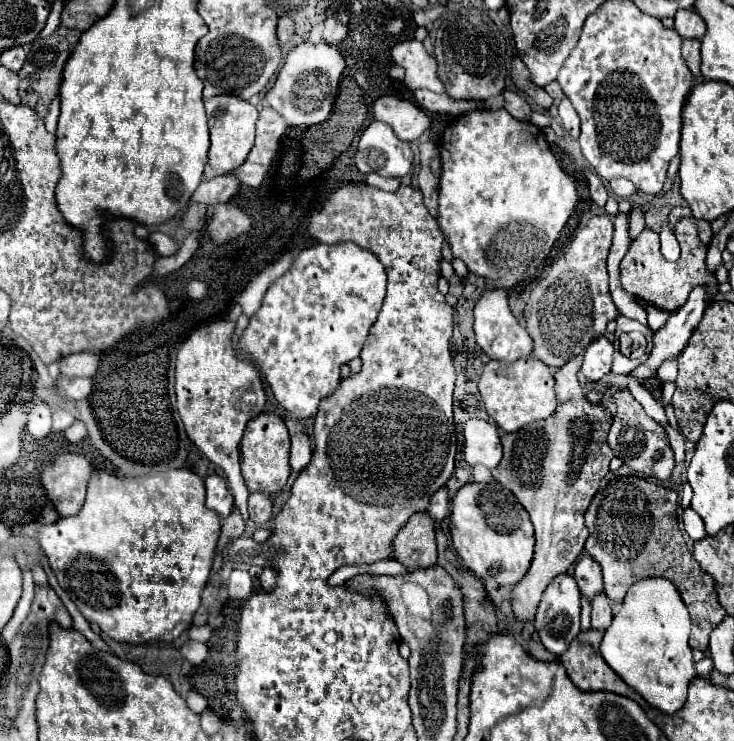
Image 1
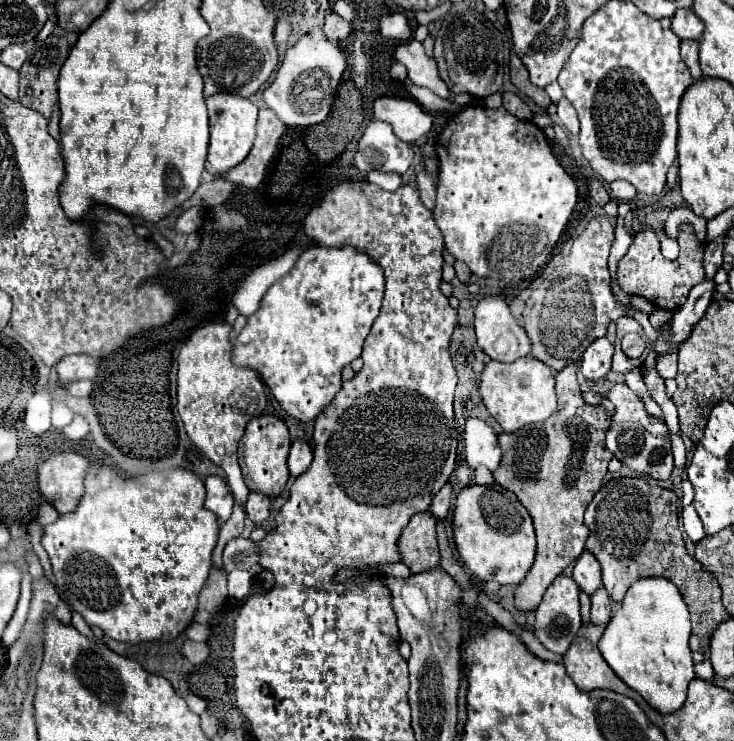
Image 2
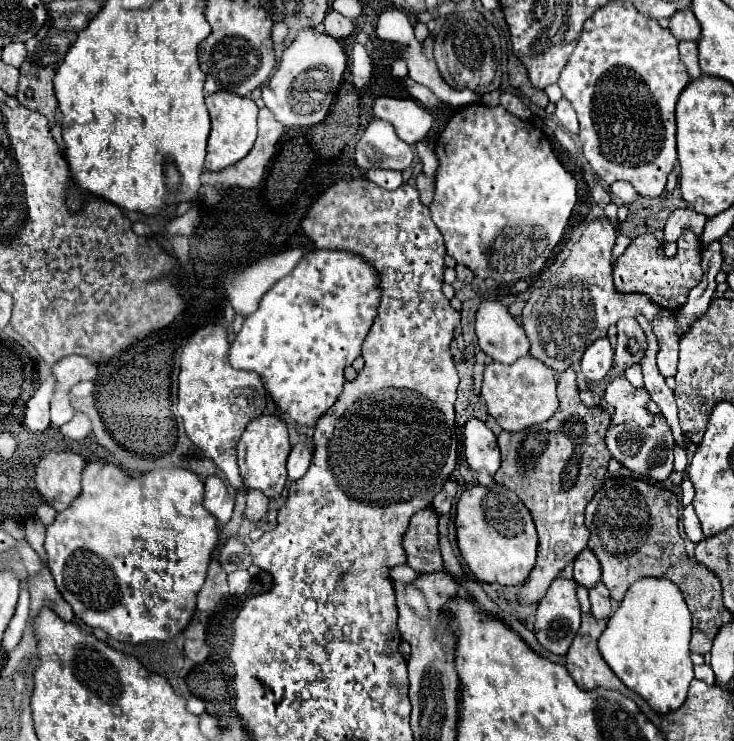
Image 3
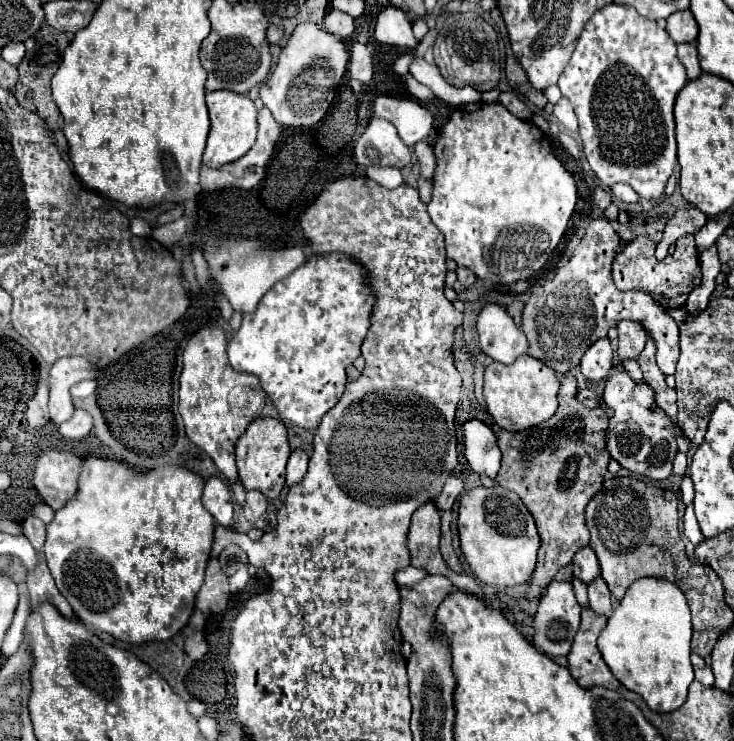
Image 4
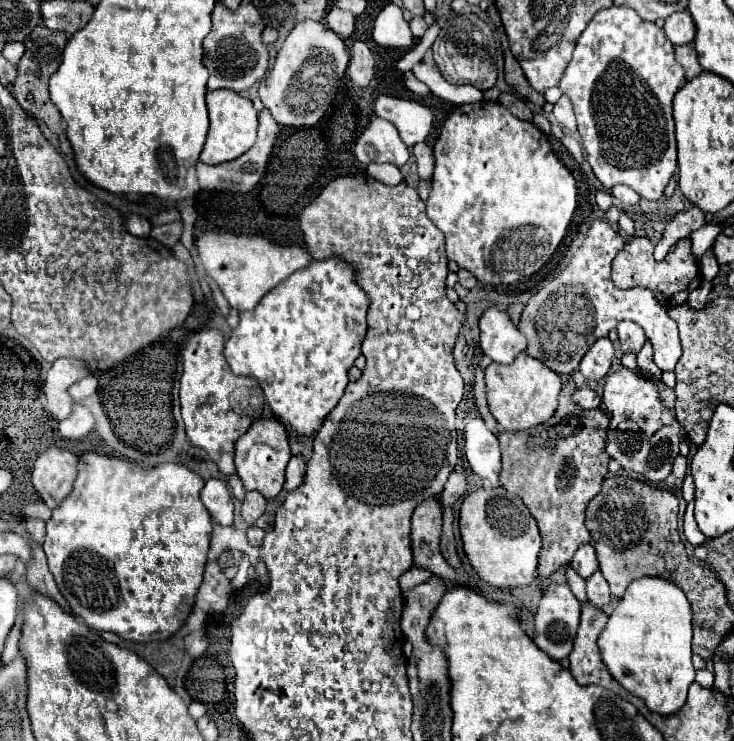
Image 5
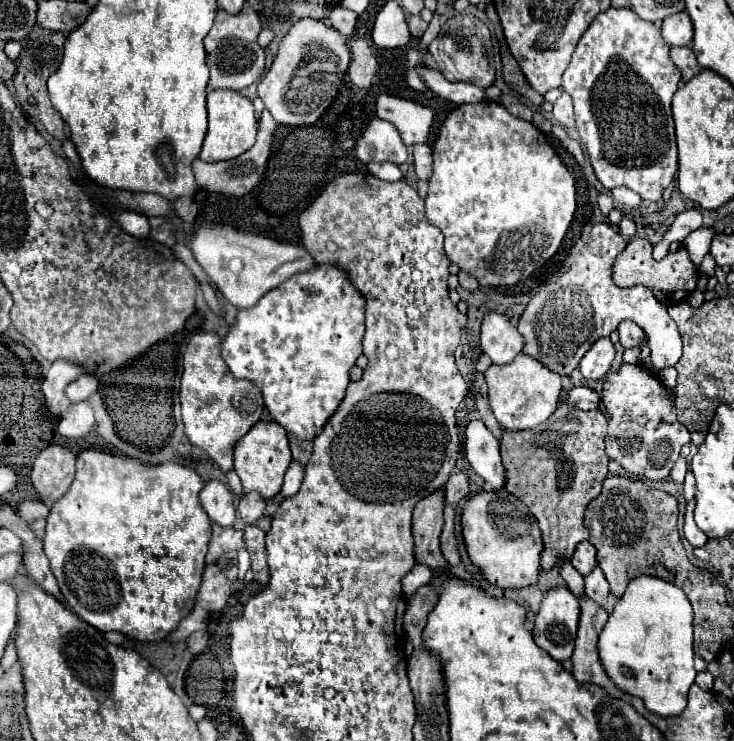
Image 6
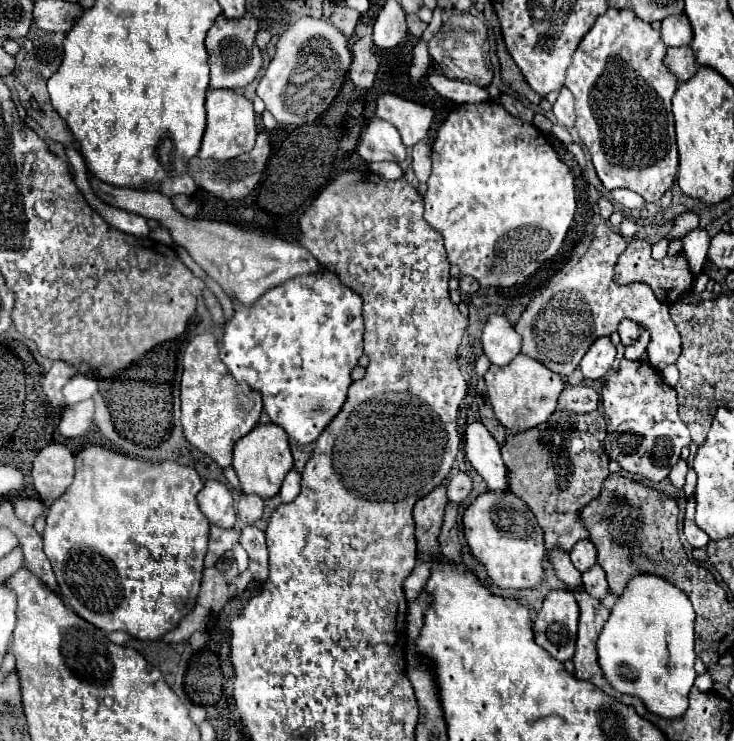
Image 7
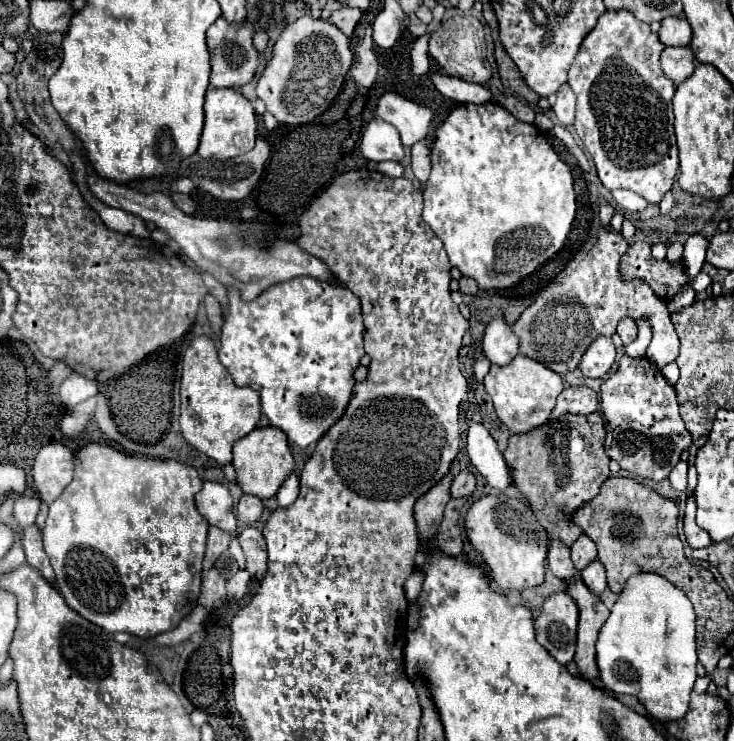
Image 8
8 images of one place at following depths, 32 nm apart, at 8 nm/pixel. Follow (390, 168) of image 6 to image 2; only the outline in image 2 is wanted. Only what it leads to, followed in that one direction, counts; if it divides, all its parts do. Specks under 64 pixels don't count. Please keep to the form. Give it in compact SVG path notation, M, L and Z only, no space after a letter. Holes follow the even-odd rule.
M368 172L366 180L380 186L382 190L396 190L402 184L402 176L396 176L396 172L392 174L384 174L384 172Z

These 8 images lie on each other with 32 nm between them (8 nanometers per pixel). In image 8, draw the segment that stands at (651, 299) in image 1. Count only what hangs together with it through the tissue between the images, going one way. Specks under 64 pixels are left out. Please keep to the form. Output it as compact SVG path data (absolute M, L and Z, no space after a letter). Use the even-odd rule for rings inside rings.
M634 242L620 262L622 276L632 280L640 278L652 286L652 290L662 298L670 300L680 286L686 284L684 264L670 264L668 260L654 260L650 256L650 246L646 242Z

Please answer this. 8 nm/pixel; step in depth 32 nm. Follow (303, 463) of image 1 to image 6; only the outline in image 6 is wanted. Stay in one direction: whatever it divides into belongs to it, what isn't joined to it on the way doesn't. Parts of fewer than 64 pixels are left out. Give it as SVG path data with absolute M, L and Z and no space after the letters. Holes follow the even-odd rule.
M292 462L292 466L288 468L286 472L286 478L284 478L284 486L282 486L282 498L292 498L298 490L300 490L300 484L302 484L302 466L298 462Z

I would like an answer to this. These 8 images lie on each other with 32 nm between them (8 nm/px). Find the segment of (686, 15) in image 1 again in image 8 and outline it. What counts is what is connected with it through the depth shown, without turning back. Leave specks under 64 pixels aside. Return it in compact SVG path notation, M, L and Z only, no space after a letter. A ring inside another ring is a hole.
M672 16L672 18L664 18L660 22L658 36L664 46L688 46L692 32L690 32L690 24L684 16L680 16L680 18Z

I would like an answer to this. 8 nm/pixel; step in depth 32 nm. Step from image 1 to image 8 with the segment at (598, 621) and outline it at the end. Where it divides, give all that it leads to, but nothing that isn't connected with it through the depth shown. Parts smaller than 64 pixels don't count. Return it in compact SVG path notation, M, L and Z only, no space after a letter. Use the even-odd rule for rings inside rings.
M598 558L592 560L592 564L588 564L588 568L584 568L582 580L584 580L584 584L586 584L592 592L596 592L596 594L602 594L602 592L604 592L604 588L606 588L606 570L604 570L604 566L600 564Z

